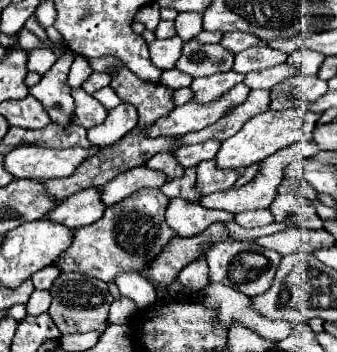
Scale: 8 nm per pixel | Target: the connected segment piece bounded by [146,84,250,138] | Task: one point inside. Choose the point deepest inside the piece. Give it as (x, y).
(192, 116)

